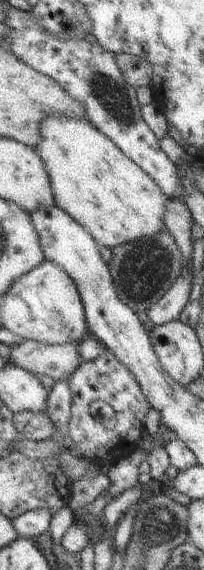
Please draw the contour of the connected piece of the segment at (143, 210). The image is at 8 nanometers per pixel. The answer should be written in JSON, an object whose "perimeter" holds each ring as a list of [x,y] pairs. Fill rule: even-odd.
{"perimeter":[[[59,115],[48,116],[44,121],[40,123],[40,141],[35,147],[37,154],[41,157],[43,164],[45,165],[47,174],[49,175],[52,193],[54,196],[54,204],[61,210],[64,210],[76,223],[85,227],[85,230],[96,240],[96,243],[102,248],[110,248],[113,250],[119,245],[130,243],[131,241],[152,240],[161,231],[165,230],[164,226],[164,212],[166,211],[167,197],[165,193],[159,188],[159,185],[138,165],[133,162],[128,156],[125,156],[121,152],[120,148],[117,148],[110,138],[107,138],[102,132],[99,132],[89,121],[70,119],[67,117],[60,117]]]}

